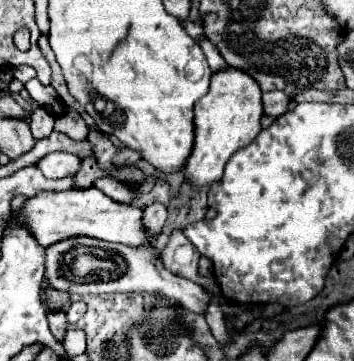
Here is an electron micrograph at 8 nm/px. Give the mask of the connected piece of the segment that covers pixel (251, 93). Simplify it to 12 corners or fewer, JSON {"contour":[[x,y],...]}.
{"contour":[[236,68],[194,106],[182,168],[198,190],[262,130],[262,92]]}

